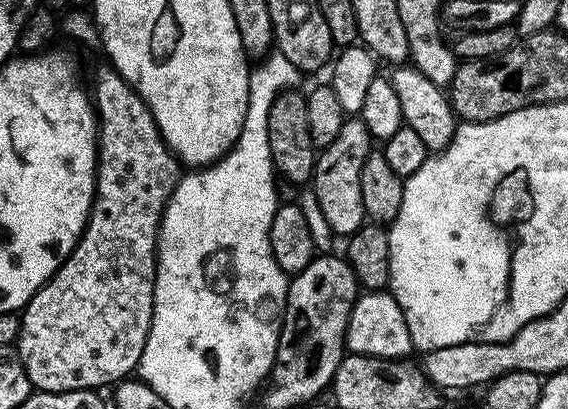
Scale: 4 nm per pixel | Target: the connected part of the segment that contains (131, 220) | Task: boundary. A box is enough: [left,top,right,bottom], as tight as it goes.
[18,67,182,393]

